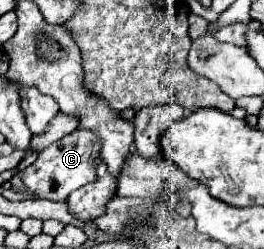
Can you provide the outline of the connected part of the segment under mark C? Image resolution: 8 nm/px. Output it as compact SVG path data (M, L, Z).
M76 129L74 133L42 149L38 153L38 159L28 169L24 169L22 181L26 185L26 191L36 195L38 199L66 201L72 191L96 181L96 159L98 157L100 157L98 137L94 137L94 133L86 133L86 129Z

